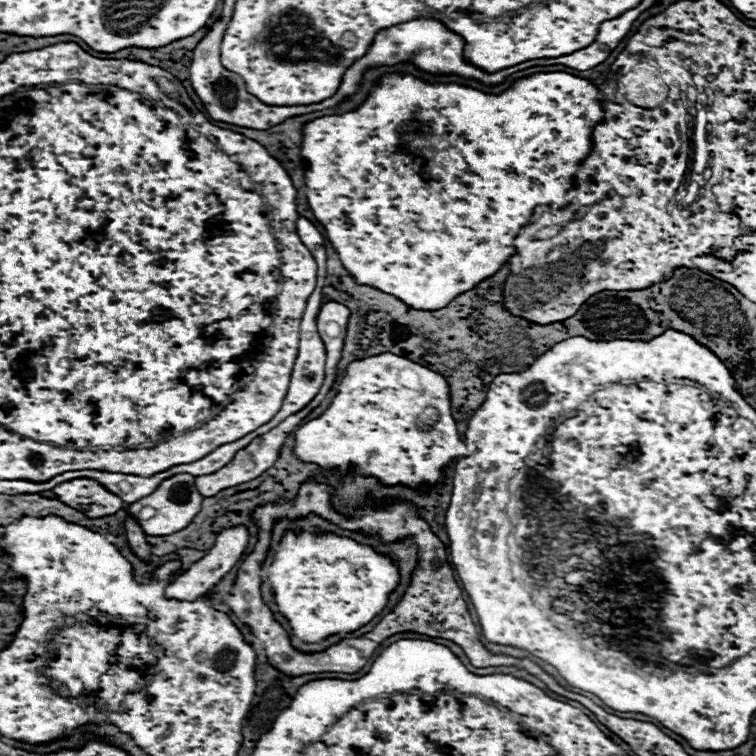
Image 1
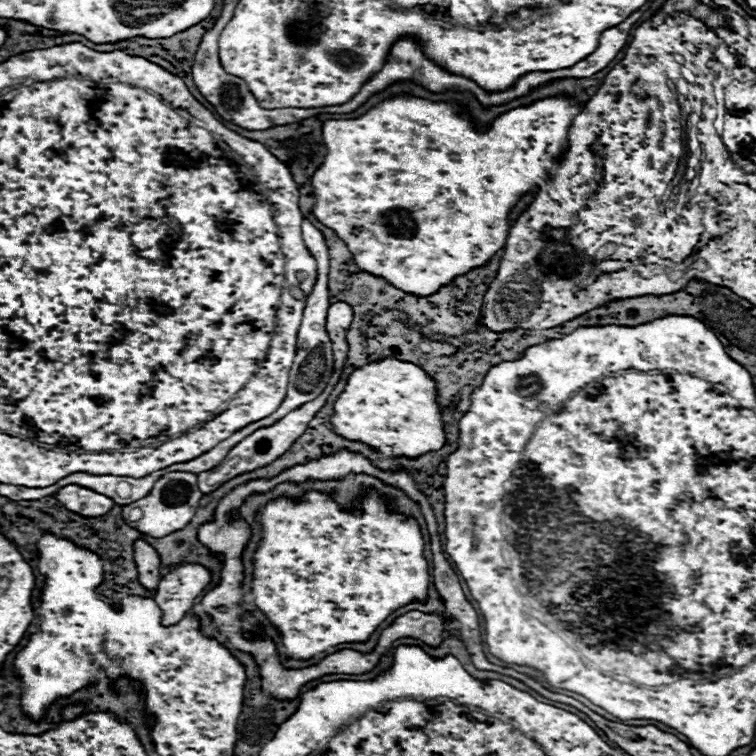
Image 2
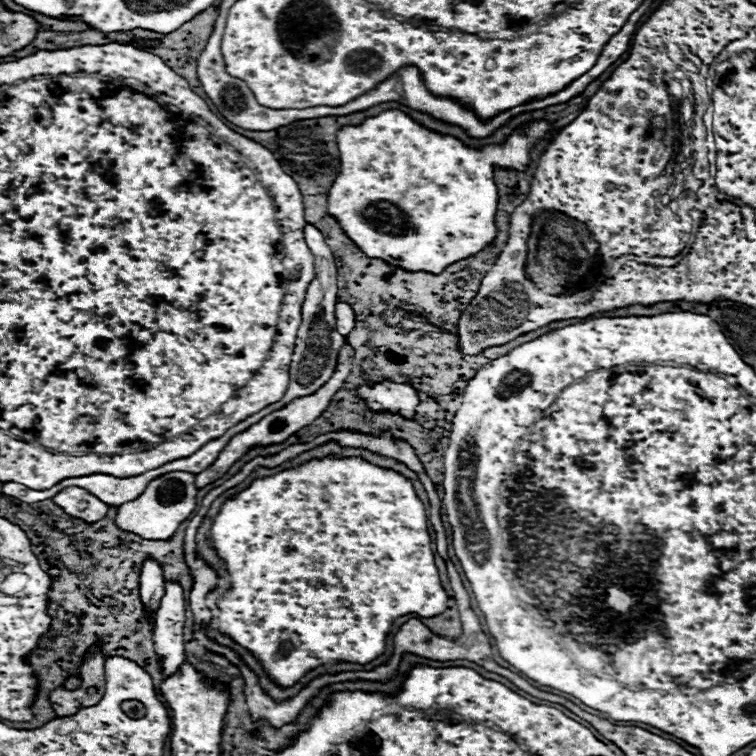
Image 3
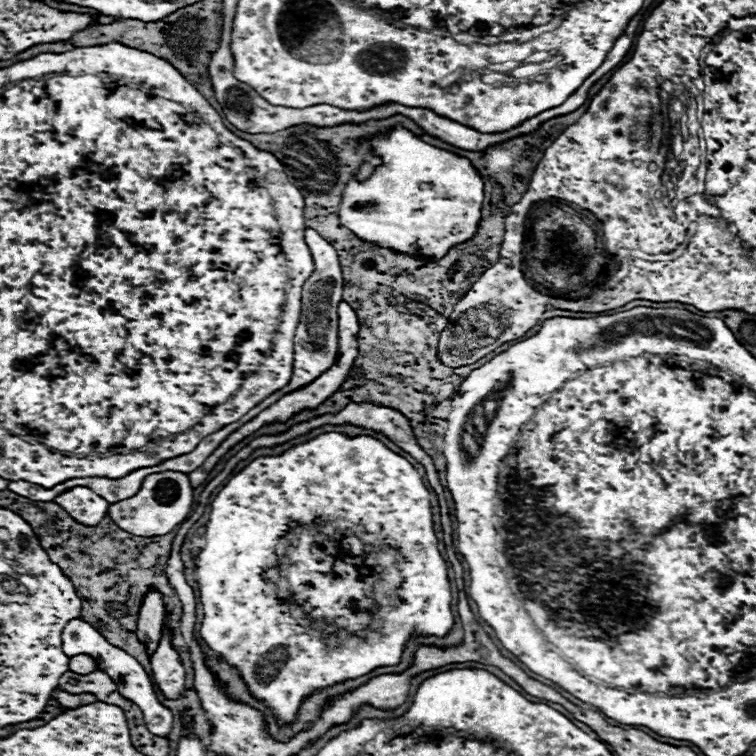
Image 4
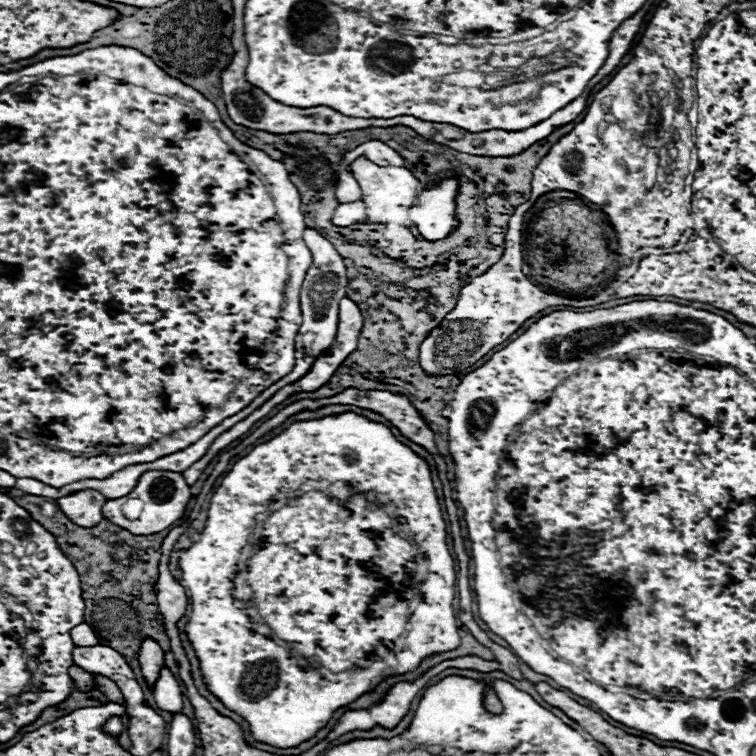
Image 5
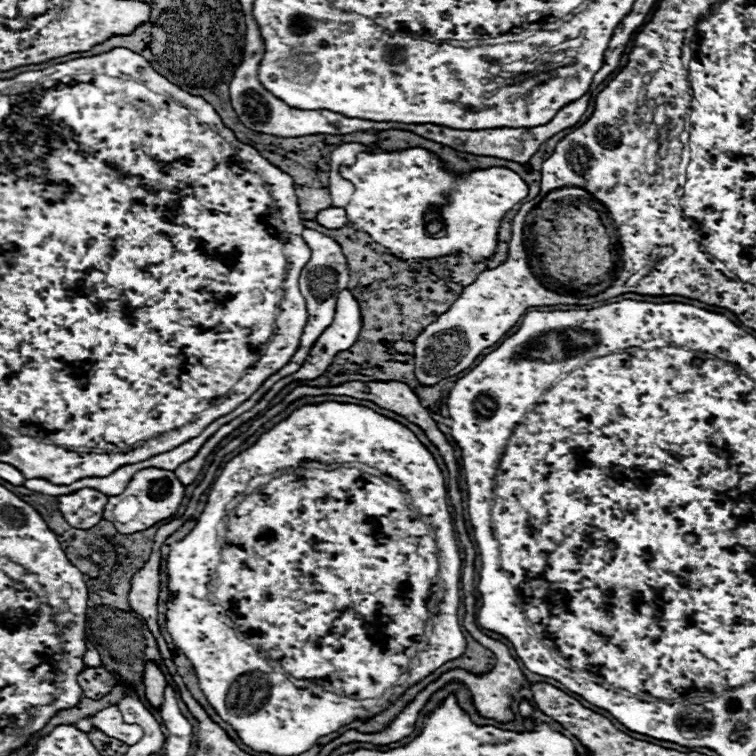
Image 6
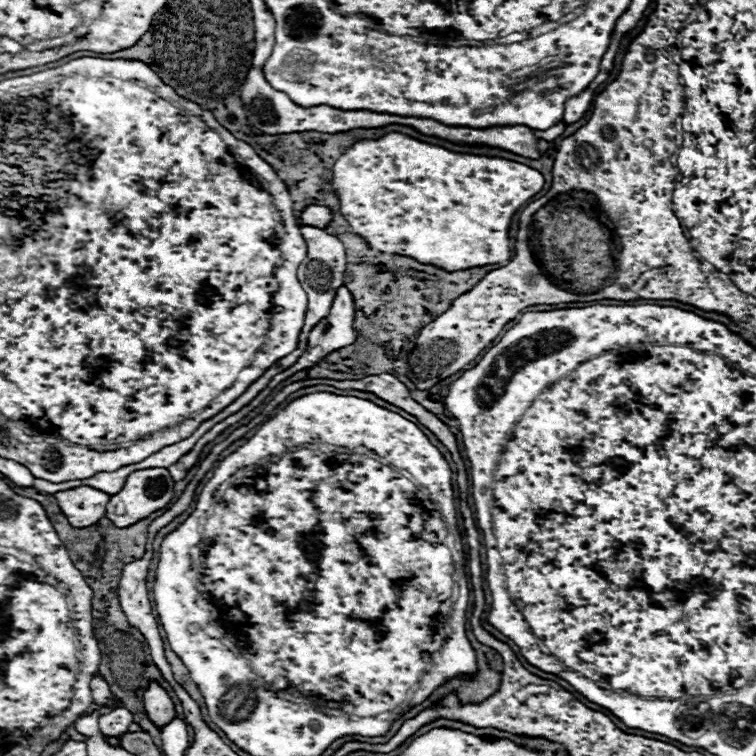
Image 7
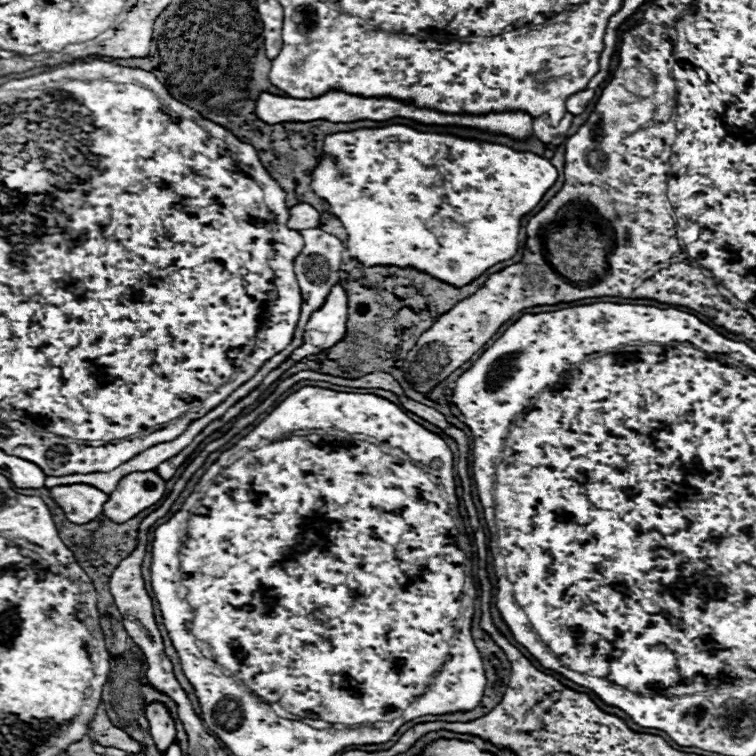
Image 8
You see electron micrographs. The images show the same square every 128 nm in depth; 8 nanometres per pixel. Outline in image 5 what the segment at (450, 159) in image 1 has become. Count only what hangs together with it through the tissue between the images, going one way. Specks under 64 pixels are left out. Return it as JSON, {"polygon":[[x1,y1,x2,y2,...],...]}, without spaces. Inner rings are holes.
{"polygon":[[446,180,438,188,422,190,418,194,418,204,410,208,410,220,416,222,424,240,442,240,450,234,452,226,458,224,454,218,454,196,454,180],[362,200,340,204,334,210,332,224,336,224,336,226,350,226,350,224,356,224,356,222,366,222,366,210,364,210]]}

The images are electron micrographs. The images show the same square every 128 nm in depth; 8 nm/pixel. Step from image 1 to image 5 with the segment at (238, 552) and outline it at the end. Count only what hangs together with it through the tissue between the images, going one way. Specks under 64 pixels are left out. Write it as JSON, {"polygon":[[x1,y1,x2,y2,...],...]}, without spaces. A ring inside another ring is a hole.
{"polygon":[[162,668,162,672,160,672,160,678,158,678,156,686,154,686,154,698,156,698,158,708,162,708,162,710,178,712,182,708,180,684,178,684,176,676,168,668]]}

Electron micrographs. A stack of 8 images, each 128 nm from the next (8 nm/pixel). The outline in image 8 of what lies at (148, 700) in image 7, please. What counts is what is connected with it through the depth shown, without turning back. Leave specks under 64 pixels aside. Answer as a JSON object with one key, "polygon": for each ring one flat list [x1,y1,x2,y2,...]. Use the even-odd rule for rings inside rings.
{"polygon":[[154,702,146,708,146,718,150,722,150,732,152,732,152,738,154,738,154,744,156,748,166,754,168,750,168,744,172,744,176,740,176,728,174,728,174,720,170,718,168,710]]}

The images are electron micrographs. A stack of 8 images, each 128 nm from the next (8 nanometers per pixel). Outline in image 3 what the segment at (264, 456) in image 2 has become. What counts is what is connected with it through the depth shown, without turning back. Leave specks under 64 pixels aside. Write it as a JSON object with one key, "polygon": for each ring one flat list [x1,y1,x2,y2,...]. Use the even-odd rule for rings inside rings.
{"polygon":[[338,302,338,304,336,304,336,330,338,330,342,336,348,336,354,326,356,326,354,310,350,308,350,304],[346,342,346,344,344,344,344,348,340,350,340,360,338,360,336,372,332,374,332,378,330,378,322,388,318,388,318,390,314,392,314,396,300,396,300,398,296,398,296,400,288,402,284,408,274,410,272,414,264,416,260,422,252,424,248,430,244,430,244,432,236,434,236,436,226,444,226,448,220,452,220,456,216,458,216,462,214,462,208,470,204,470,204,472,196,474,196,488,202,488,202,486,210,484,214,478,218,478,218,476,214,476,214,472,218,472,218,470,222,470,222,474,226,474,226,472,228,472,228,468,230,468,230,466,232,466,232,464,234,464,242,454,246,454,246,450,248,450,250,446,256,446,256,444,274,444,274,442,284,442,288,436,292,436,292,434,294,434,294,432,298,432,300,428,304,428,304,426,312,424,312,422,314,422,314,420,316,420,316,418,326,410,326,406,330,404,332,396,342,388,344,380,348,378,352,356,354,356,354,350,352,350,352,346]]}

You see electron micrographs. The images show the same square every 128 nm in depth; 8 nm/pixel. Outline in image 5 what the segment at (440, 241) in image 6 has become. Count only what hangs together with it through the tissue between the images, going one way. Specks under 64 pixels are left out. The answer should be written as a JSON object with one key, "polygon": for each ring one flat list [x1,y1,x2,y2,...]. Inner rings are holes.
{"polygon":[[366,156,356,158,348,166,348,170,354,174,354,178,362,188,362,202,368,212,368,222,380,224,384,228,386,240,402,246,402,250,422,248,422,242,410,232,410,218,408,218,408,210,412,208,420,192,420,180,414,176,414,172,406,166,378,166,370,162]]}

